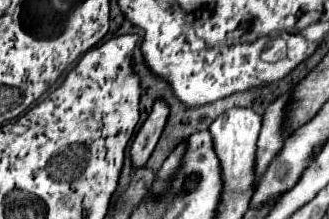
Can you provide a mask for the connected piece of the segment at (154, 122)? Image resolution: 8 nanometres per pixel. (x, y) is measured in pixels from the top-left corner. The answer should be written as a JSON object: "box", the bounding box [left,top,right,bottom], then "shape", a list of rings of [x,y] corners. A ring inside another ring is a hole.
{"box":[130,102,168,170],"shape":[[[156,102],[150,116],[140,126],[140,130],[130,146],[130,160],[132,160],[134,170],[142,168],[148,162],[148,158],[160,138],[160,132],[164,128],[166,116],[168,116],[168,106],[164,102]]]}

